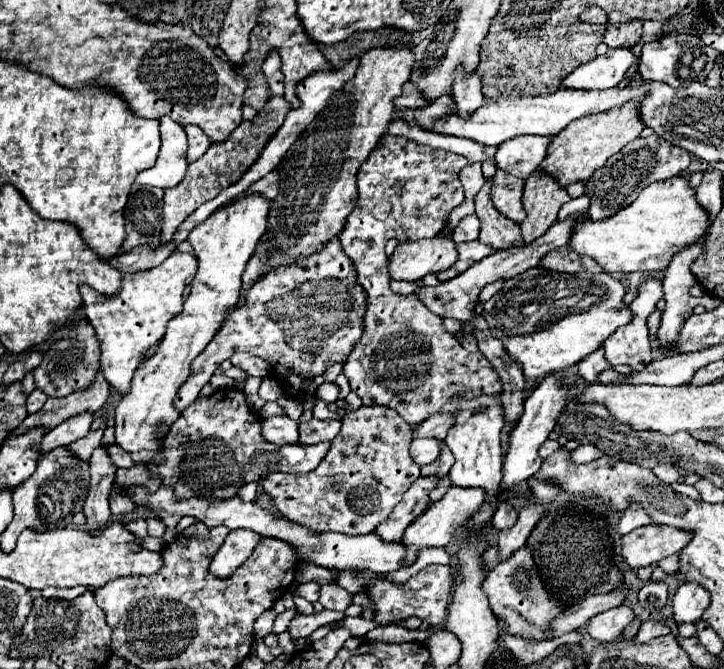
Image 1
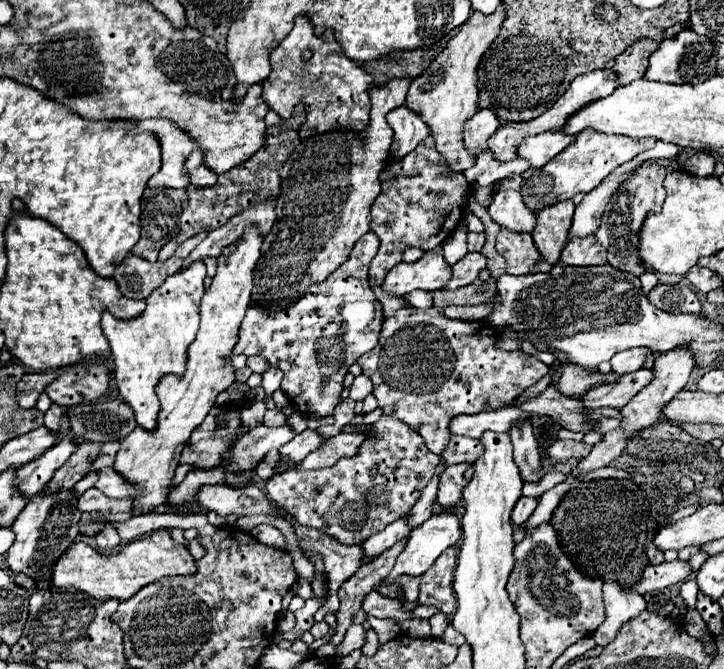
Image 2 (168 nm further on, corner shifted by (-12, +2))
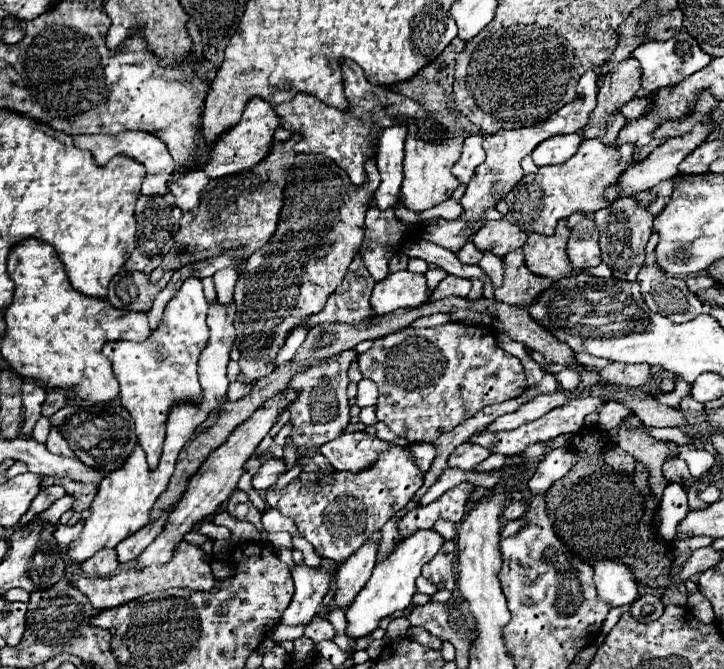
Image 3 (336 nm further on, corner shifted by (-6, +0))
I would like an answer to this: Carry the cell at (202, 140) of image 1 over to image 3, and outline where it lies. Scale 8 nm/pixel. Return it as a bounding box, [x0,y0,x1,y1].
[170,171,210,213]

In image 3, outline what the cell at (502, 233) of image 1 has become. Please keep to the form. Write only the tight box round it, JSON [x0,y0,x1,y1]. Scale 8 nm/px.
[494,249,550,307]

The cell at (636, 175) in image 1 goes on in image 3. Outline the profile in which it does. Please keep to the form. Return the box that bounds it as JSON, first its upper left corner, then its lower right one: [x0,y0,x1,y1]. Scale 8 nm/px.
[594,199,654,281]

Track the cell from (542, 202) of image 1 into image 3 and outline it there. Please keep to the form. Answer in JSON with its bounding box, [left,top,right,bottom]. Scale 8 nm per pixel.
[522,221,572,283]

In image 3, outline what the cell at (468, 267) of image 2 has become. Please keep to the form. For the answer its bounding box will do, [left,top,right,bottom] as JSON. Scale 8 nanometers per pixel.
[432,275,472,301]

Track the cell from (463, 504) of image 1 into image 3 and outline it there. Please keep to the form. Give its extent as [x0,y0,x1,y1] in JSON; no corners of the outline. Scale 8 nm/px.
[346,529,444,639]

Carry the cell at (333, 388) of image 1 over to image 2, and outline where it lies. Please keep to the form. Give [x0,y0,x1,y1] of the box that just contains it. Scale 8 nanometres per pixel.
[350,375,372,401]

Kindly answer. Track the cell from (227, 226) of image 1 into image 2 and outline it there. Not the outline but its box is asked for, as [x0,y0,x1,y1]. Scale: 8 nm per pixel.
[114,225,264,513]

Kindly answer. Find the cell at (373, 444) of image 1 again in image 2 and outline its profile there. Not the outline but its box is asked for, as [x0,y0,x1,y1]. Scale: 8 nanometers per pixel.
[266,415,440,545]

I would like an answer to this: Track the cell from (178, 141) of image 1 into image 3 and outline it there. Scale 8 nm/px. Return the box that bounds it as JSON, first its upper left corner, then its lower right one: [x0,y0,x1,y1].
[72,131,176,197]

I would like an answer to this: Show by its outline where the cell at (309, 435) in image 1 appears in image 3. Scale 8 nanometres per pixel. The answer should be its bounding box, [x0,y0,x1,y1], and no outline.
[252,459,286,491]

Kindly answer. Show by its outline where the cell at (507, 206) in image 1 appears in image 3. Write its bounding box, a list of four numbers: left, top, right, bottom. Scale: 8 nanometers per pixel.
[472,219,526,259]

